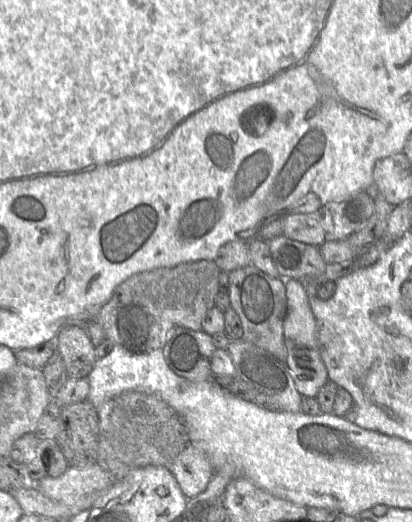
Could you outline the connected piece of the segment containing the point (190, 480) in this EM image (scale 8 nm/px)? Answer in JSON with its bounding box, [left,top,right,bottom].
[168,444,213,499]

